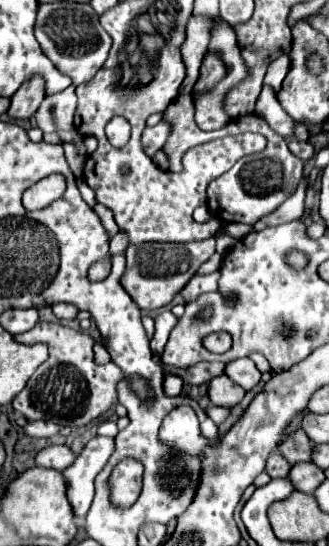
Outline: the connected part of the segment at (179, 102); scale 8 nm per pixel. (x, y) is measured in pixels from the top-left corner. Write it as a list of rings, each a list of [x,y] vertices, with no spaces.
[[[180,93],[164,111],[164,119],[174,125],[174,133],[170,133],[170,141],[164,145],[166,153],[170,153],[170,171],[182,171],[180,161],[186,153],[186,145],[194,141],[194,133],[202,133],[198,127],[194,127],[192,95]]]

